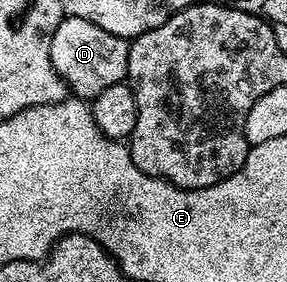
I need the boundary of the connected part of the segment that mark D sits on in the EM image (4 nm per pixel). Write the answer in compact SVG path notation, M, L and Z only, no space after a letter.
M80 17L65 18L52 35L50 64L54 66L55 76L70 86L71 96L92 101L104 93L104 89L126 79L129 52L130 43L127 40L108 33L100 25L92 25L92 21L84 21Z

